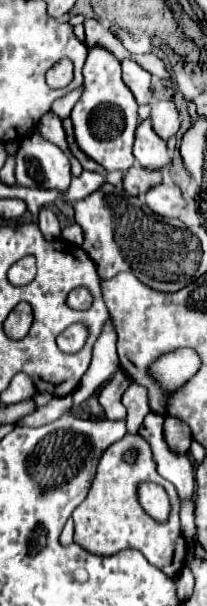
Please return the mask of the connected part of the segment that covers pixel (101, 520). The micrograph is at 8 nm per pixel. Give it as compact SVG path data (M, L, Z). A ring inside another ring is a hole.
M125 434L121 440L113 442L105 450L87 498L73 510L73 520L75 520L75 544L79 544L91 554L111 556L111 554L117 554L119 550L135 548L153 566L163 570L167 576L179 574L181 568L185 566L187 542L181 534L181 524L179 524L179 498L177 498L177 492L173 490L173 484L163 480L157 474L157 464L153 460L151 446L141 434ZM129 448L135 448L139 452L139 458L133 466L123 462L123 454ZM141 480L157 482L167 490L169 500L171 500L171 512L165 522L151 518L139 506L135 498L135 484L139 484Z

